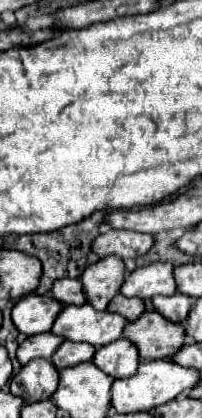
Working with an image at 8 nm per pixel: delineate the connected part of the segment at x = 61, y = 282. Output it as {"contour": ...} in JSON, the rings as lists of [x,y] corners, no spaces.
{"contour":[[[62,277],[54,283],[52,287],[52,295],[62,301],[62,303],[72,303],[72,305],[84,305],[88,303],[86,301],[86,295],[82,291],[82,283],[80,279],[70,279],[70,277]]]}

